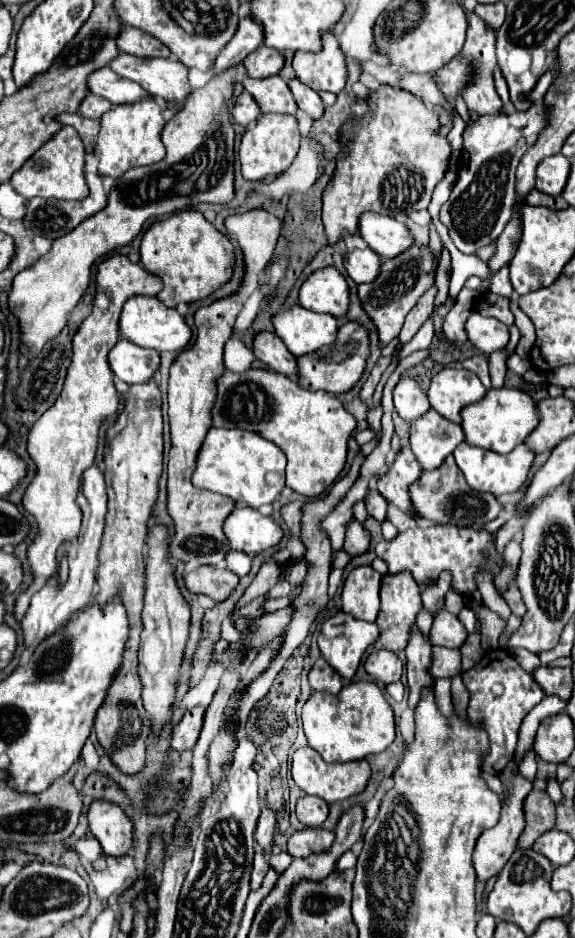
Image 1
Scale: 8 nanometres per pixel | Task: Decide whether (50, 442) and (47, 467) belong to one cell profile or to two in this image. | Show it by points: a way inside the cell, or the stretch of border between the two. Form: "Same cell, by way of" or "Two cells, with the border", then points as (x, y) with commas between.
Same cell, by way of (45, 455)

